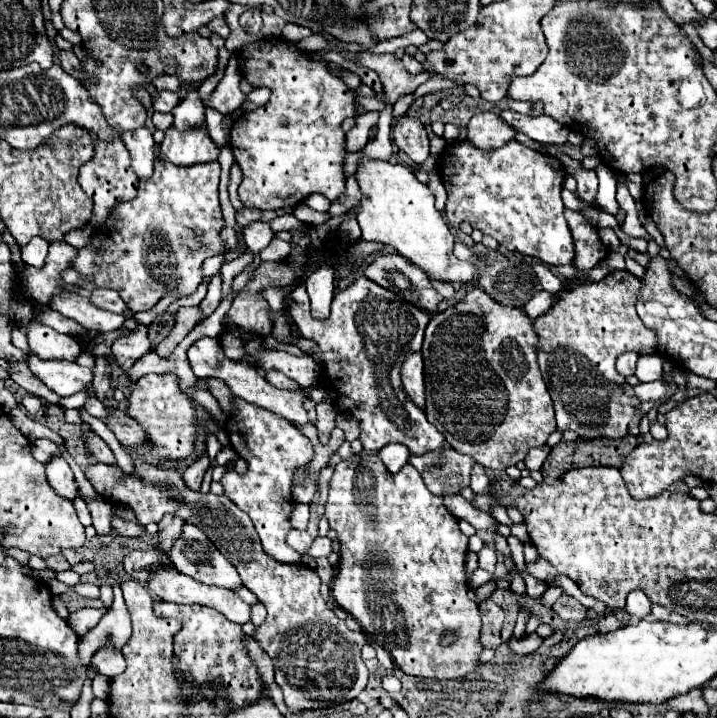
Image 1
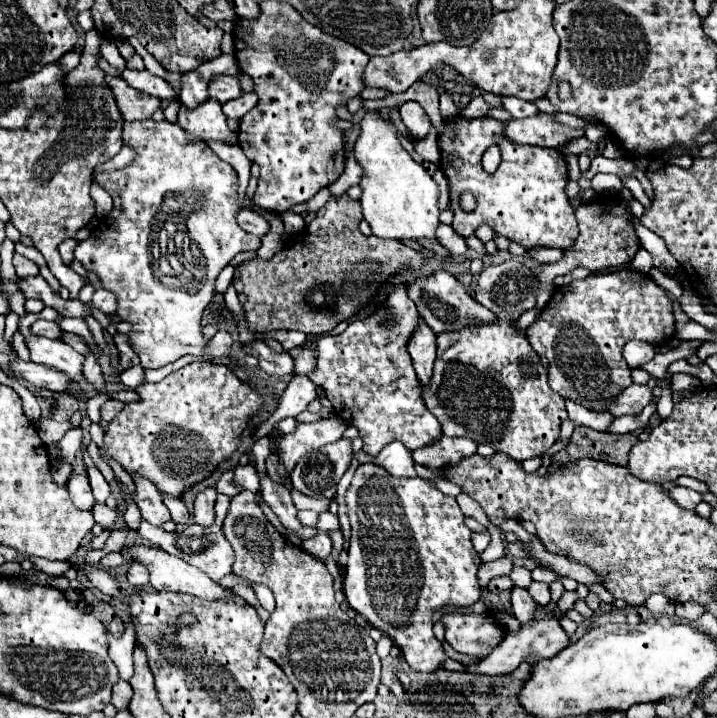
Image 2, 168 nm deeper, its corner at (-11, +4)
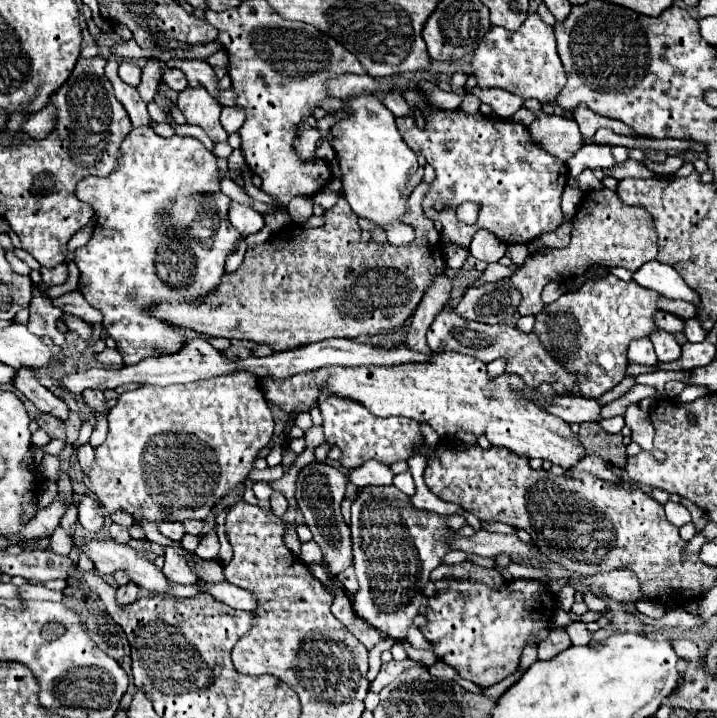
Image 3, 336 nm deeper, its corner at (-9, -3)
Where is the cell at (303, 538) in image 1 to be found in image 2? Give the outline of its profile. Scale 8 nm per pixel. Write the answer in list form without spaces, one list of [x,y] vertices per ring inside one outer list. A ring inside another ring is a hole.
[[[266,475],[266,477],[260,479],[260,493],[262,493],[262,499],[264,499],[264,501],[272,507],[272,511],[278,515],[278,519],[280,519],[286,527],[290,527],[292,531],[300,533],[302,539],[306,539],[306,537],[310,537],[310,535],[316,533],[316,529],[312,529],[312,527],[302,527],[302,525],[298,523],[298,519],[296,519],[296,507],[294,507],[292,497],[290,497],[290,493],[288,493],[288,489],[286,489],[284,485],[274,483],[274,481]]]

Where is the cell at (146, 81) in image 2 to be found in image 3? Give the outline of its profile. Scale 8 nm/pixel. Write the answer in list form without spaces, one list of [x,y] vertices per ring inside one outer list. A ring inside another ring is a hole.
[[[122,62],[120,64],[120,70],[118,70],[118,74],[120,74],[120,78],[122,78],[122,82],[126,82],[128,86],[138,86],[140,84],[140,68],[136,66],[136,64],[130,64],[130,62]]]

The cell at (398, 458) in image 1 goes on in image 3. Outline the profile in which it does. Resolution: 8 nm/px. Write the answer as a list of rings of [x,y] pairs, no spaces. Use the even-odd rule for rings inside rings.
[[[368,460],[366,464],[358,466],[352,470],[350,474],[350,482],[356,484],[358,488],[364,488],[364,486],[388,486],[392,484],[392,478],[394,478],[394,472],[388,464],[382,464],[380,460]]]

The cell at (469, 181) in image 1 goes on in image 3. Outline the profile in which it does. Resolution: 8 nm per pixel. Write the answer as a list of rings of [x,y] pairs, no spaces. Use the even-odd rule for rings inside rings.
[[[416,88],[406,90],[404,98],[412,108],[422,108],[426,128],[418,130],[412,114],[398,118],[396,126],[404,142],[416,154],[422,154],[436,170],[436,180],[432,182],[422,206],[432,220],[442,222],[442,234],[448,236],[450,242],[460,248],[468,248],[472,236],[480,228],[492,232],[504,244],[528,244],[546,232],[558,230],[564,222],[560,196],[568,182],[568,166],[548,152],[542,152],[542,148],[530,138],[526,126],[500,118],[488,118],[480,112],[476,116],[462,110],[428,112],[426,100]],[[436,200],[444,202],[446,210],[434,212],[432,204]],[[464,200],[480,204],[478,222],[472,226],[458,222],[454,214],[456,206]]]

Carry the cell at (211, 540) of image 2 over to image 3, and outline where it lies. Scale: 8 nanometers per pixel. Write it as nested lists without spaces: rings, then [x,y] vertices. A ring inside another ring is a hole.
[[[174,542],[164,548],[164,574],[176,584],[196,584],[200,580],[200,570],[196,560],[184,558],[184,548]]]

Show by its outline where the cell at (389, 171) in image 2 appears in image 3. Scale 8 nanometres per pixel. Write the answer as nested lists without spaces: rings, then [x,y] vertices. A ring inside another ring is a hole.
[[[376,96],[348,98],[348,108],[352,110],[350,118],[340,120],[330,130],[342,170],[342,194],[346,188],[344,196],[356,216],[386,230],[390,222],[402,222],[402,216],[406,216],[406,190],[418,170],[418,160],[396,130],[394,116]]]

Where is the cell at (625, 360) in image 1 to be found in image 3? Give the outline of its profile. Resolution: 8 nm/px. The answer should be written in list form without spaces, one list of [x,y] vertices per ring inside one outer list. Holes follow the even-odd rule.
[[[640,338],[640,340],[634,340],[628,348],[628,362],[630,364],[656,364],[658,358],[654,354],[654,348],[652,348],[652,342],[648,338]]]

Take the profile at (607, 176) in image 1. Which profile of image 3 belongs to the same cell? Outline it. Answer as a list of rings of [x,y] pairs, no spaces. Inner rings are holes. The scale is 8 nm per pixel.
[[[650,260],[638,272],[634,272],[634,280],[640,286],[650,288],[650,290],[654,290],[666,298],[686,300],[692,304],[700,302],[700,296],[684,284],[682,276],[678,276],[678,272],[674,268],[658,262],[658,260]]]

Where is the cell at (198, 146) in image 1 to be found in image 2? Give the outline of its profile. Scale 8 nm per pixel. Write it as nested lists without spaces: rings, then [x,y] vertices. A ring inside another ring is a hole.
[[[206,99],[196,109],[188,109],[186,105],[178,111],[178,125],[196,139],[234,139],[236,133],[232,133],[226,125],[226,117],[222,113],[222,105],[216,103],[216,99]]]

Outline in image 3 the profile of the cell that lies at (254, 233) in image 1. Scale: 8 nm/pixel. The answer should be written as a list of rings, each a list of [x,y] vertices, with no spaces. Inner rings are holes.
[[[232,202],[230,204],[230,224],[234,228],[238,228],[242,236],[250,236],[250,234],[256,234],[262,230],[264,218],[256,210],[242,206],[238,202]]]

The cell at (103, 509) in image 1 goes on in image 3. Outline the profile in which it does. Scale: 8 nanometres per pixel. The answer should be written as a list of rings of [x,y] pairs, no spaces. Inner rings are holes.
[[[84,444],[78,448],[78,464],[82,472],[88,472],[88,468],[94,464],[94,448],[90,444]]]

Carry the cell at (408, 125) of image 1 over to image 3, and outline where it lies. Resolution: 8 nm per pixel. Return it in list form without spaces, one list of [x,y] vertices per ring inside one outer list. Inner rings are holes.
[[[400,90],[386,94],[384,104],[386,104],[386,108],[388,108],[396,118],[410,116],[410,106],[406,106],[406,100],[404,100],[404,96],[400,94]]]

